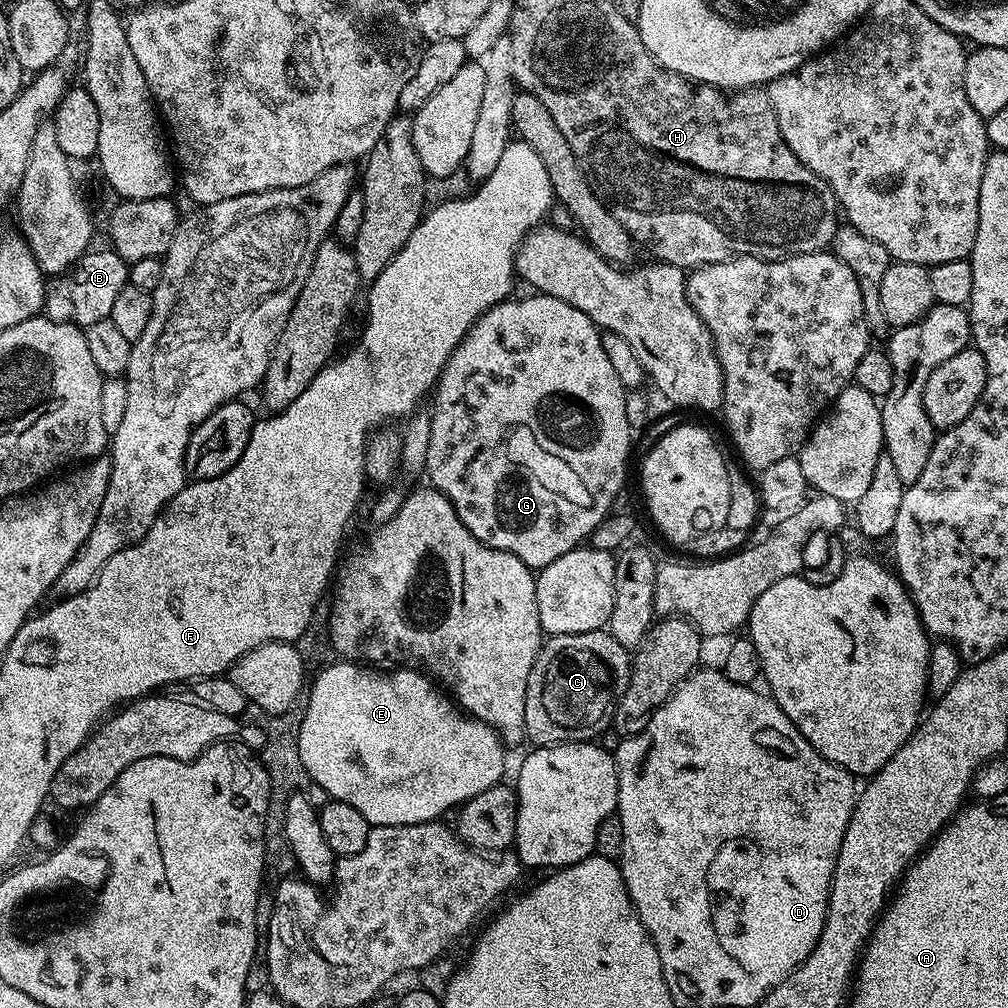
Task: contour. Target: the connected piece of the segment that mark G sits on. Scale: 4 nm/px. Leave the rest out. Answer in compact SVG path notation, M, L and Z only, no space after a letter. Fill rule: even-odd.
M528 294L525 300L509 298L493 306L477 318L462 342L450 354L446 366L436 382L434 397L436 401L430 406L432 425L430 426L429 448L423 471L429 476L431 487L445 496L456 507L458 518L483 544L490 548L501 548L504 552L513 552L527 567L533 570L545 568L550 562L562 558L570 550L581 547L591 537L593 530L599 526L605 516L613 511L612 503L624 484L624 475L628 472L628 451L632 448L634 431L626 418L626 400L628 392L618 382L610 358L602 346L602 332L596 323L582 310L562 302L562 298L543 294Z

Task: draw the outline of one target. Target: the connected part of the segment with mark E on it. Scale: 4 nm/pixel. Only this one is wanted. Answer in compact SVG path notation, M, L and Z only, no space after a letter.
M336 662L329 668L324 668L316 676L316 681L311 681L306 692L308 705L302 708L299 717L300 733L296 739L296 749L300 752L302 766L307 779L320 784L320 788L333 800L341 800L354 810L361 812L368 819L369 825L379 826L406 826L407 824L421 824L431 820L440 820L443 812L459 809L470 798L482 794L482 790L490 790L490 786L501 783L504 777L504 751L506 745L500 739L500 734L495 732L486 722L476 720L468 715L463 708L457 706L447 695L439 692L441 689L425 673L417 672L407 666L397 667L395 670L381 670L376 666L365 666L360 662Z

